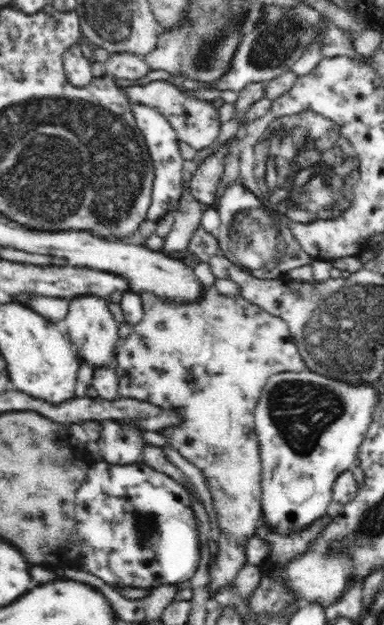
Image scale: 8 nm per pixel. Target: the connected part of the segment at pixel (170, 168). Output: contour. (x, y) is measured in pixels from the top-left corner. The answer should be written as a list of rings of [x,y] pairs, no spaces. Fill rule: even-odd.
[[[139,103],[132,104],[133,116],[138,129],[143,133],[146,145],[154,166],[153,190],[151,192],[151,206],[147,210],[146,220],[157,223],[168,212],[175,213],[184,194],[183,188],[183,162],[179,153],[179,137],[175,129],[169,124],[164,114],[151,106]]]

